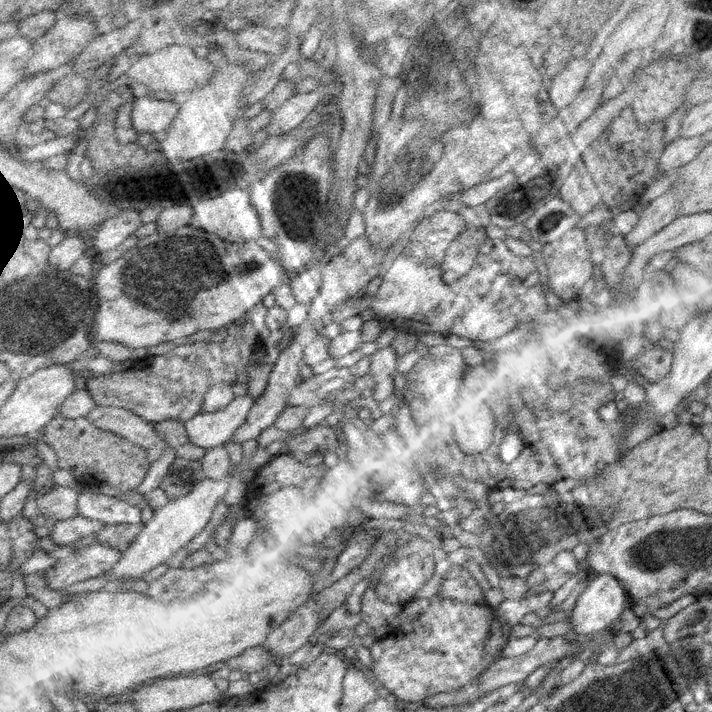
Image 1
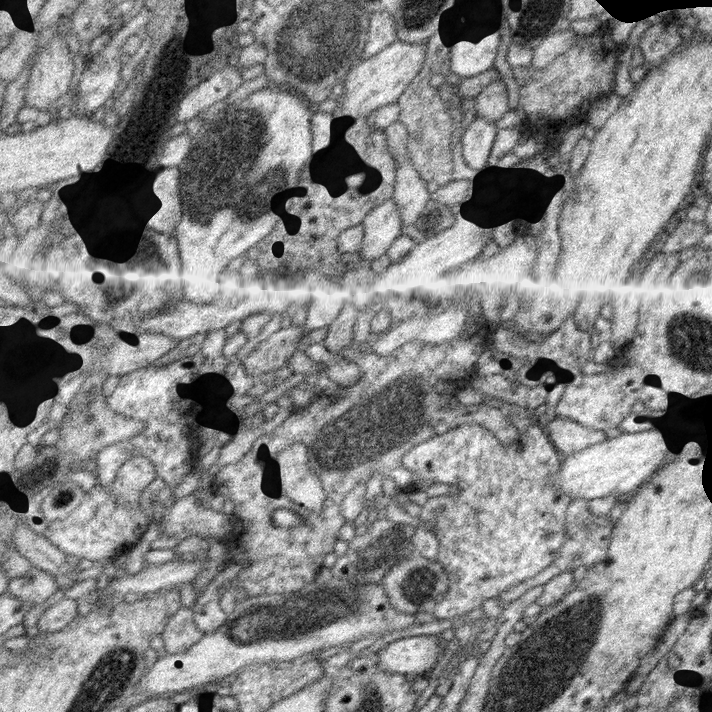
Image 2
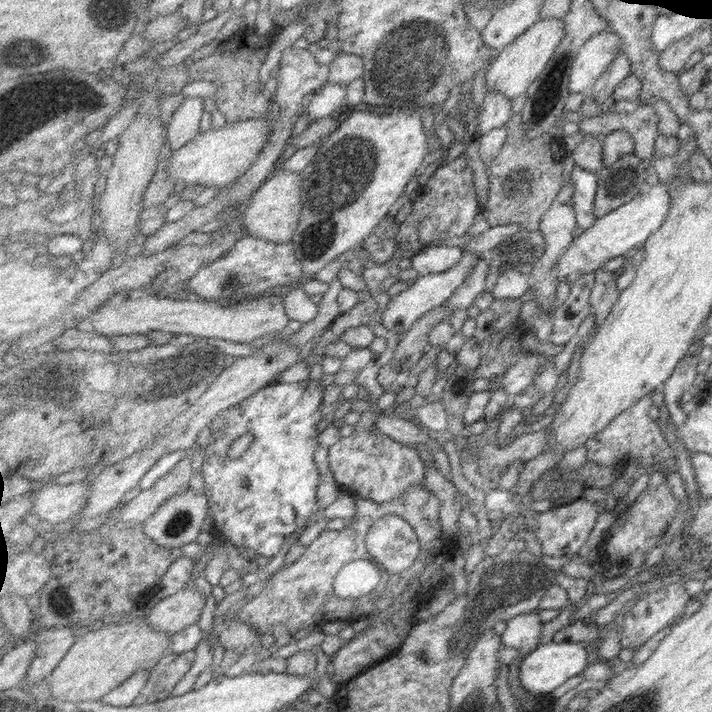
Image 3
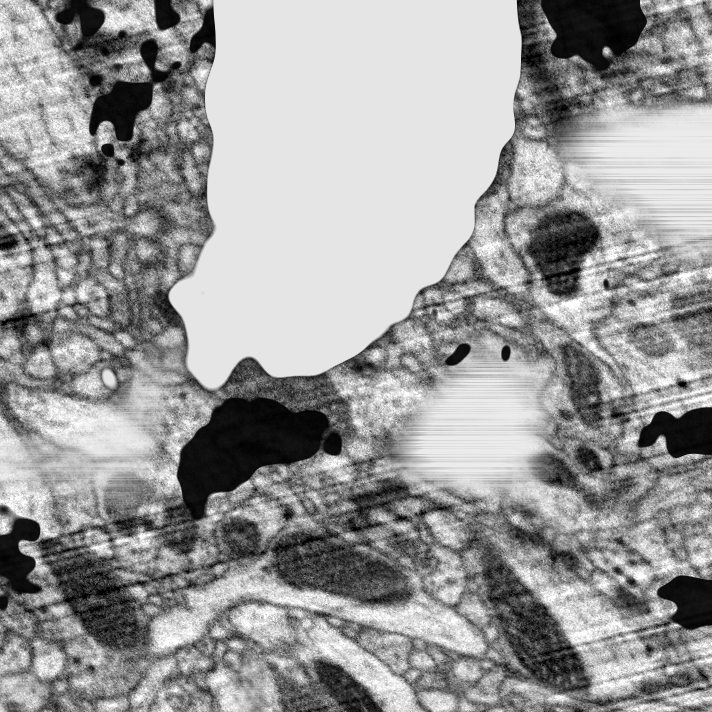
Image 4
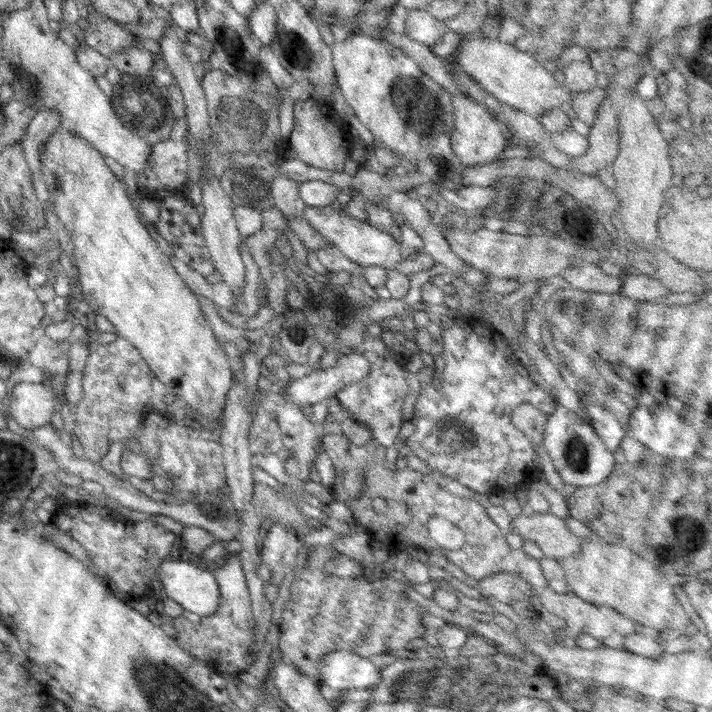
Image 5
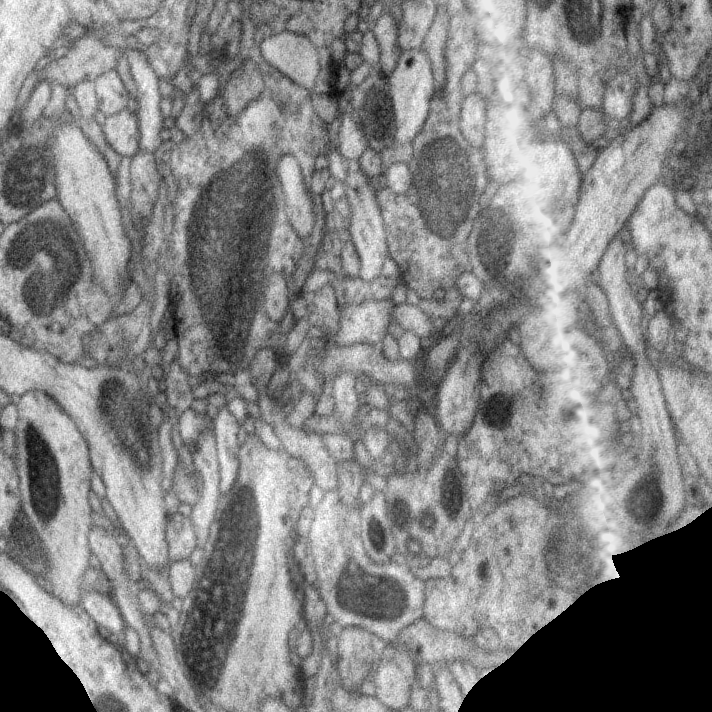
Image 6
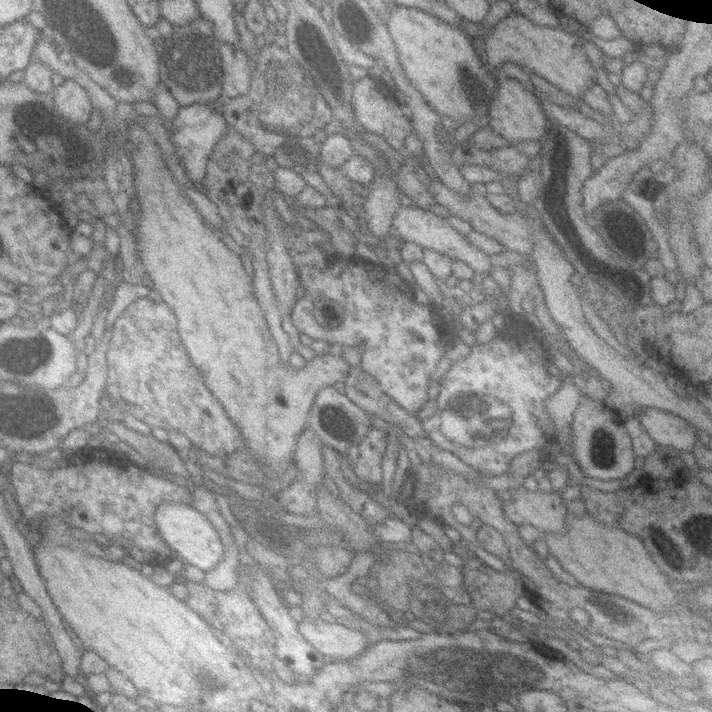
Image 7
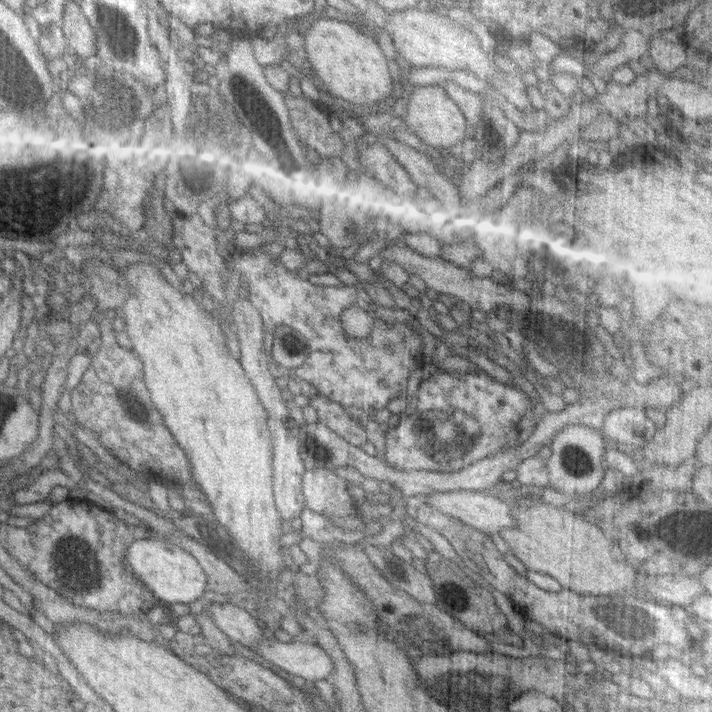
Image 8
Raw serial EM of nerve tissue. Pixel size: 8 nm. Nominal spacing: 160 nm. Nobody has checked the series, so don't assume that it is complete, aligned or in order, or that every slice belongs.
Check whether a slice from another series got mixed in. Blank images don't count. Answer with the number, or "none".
none

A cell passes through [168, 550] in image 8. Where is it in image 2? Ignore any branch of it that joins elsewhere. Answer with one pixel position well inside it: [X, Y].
[417, 656]

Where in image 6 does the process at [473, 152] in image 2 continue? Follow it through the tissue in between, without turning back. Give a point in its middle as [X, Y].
[418, 10]

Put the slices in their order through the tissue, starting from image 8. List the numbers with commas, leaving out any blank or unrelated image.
8, 7, 5, 3, 1, 2, 4, 6

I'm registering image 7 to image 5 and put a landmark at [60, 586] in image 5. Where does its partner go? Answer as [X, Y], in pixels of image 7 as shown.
[80, 538]

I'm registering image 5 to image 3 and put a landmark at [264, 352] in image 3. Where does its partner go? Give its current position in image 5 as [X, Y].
[501, 290]

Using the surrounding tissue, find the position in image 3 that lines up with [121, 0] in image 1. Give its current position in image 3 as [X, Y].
[82, 56]

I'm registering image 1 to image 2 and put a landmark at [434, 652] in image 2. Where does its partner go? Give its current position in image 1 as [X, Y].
[601, 609]

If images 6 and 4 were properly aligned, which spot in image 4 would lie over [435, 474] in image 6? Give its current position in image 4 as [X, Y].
[573, 367]

